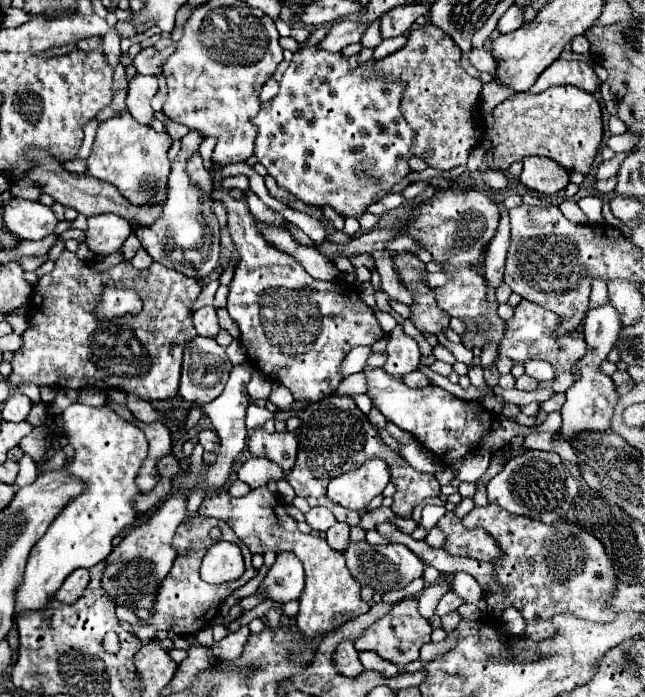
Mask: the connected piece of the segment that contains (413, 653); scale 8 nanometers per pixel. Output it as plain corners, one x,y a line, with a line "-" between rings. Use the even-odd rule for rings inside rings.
404,598
404,600
396,602
386,616
378,618
372,626
368,626
364,630
364,634
356,640
354,646
356,646
356,650
372,650
378,656
382,656
384,660
390,660
390,662
402,666
420,656
420,646
424,642
430,642
430,632
432,632
432,628
428,624
428,620
424,620
418,614
418,600

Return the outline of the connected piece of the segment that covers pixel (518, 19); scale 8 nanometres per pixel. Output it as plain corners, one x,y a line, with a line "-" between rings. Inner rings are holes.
510,6
504,16
498,20
498,30
502,34
508,34
508,32
514,32
522,26
522,8
520,6

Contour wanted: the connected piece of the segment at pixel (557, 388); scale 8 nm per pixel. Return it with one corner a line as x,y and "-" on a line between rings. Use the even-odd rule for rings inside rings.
560,370
556,372
554,380
552,380
552,392
566,392
576,380
576,374
572,370

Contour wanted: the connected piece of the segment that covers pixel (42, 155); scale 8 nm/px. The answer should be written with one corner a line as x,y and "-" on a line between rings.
26,148
22,152
22,158
28,162
34,162
34,166
30,166
22,176
14,176
12,170
4,170
4,176
10,182
22,182
22,180
30,180
36,182
38,188
44,194
50,194
56,202
74,208
78,214
84,216
98,216
98,214
106,214
106,212
114,212
122,218
126,218
128,222
136,224
136,226
150,226
154,224
160,214
162,214
162,204
142,204
142,206
134,206
130,204
112,184
108,182
98,182
96,178
90,178
88,174
72,174
68,172
48,150
40,150
40,148

